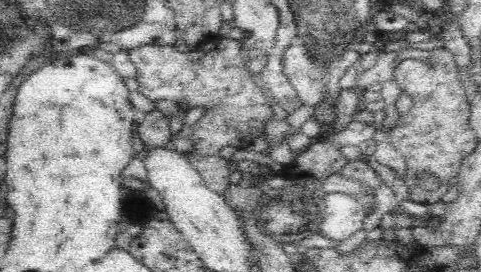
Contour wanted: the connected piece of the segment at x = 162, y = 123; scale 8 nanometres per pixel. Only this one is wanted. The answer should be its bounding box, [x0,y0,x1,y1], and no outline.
[138,108,173,150]

